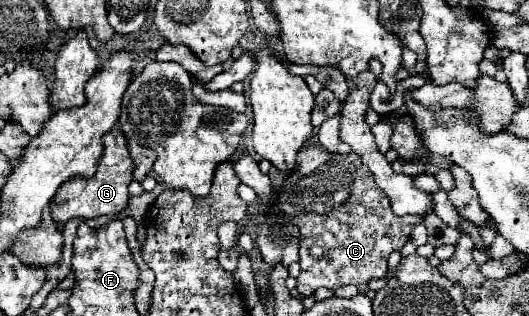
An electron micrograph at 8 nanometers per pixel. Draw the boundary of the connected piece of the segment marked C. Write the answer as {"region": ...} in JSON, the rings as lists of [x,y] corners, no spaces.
{"region":[[[313,143],[299,151],[297,163],[297,169],[285,177],[285,183],[277,191],[275,201],[275,211],[283,213],[291,223],[295,223],[301,233],[301,275],[297,277],[297,291],[303,297],[309,297],[315,293],[317,287],[335,289],[341,285],[363,285],[369,279],[385,277],[387,257],[391,255],[391,251],[403,249],[403,245],[411,239],[413,227],[421,223],[421,219],[417,219],[417,215],[393,215],[387,195],[375,185],[373,175],[355,153],[337,155],[325,151],[319,143]]]}

